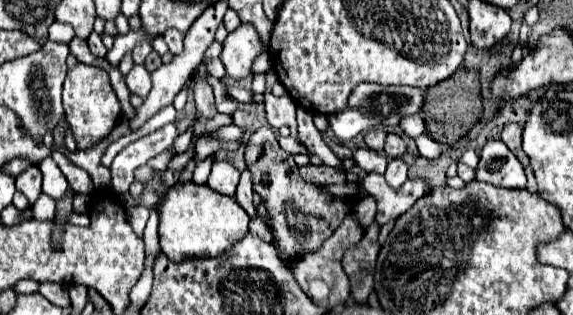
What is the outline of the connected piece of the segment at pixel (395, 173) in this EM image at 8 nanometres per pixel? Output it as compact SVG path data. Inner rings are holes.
M400 157L390 159L390 161L388 161L388 169L386 169L386 173L384 173L384 179L386 179L386 183L388 183L392 189L400 189L400 187L404 185L404 181L408 179L408 177L406 177L406 171L408 171L408 165L406 165Z

